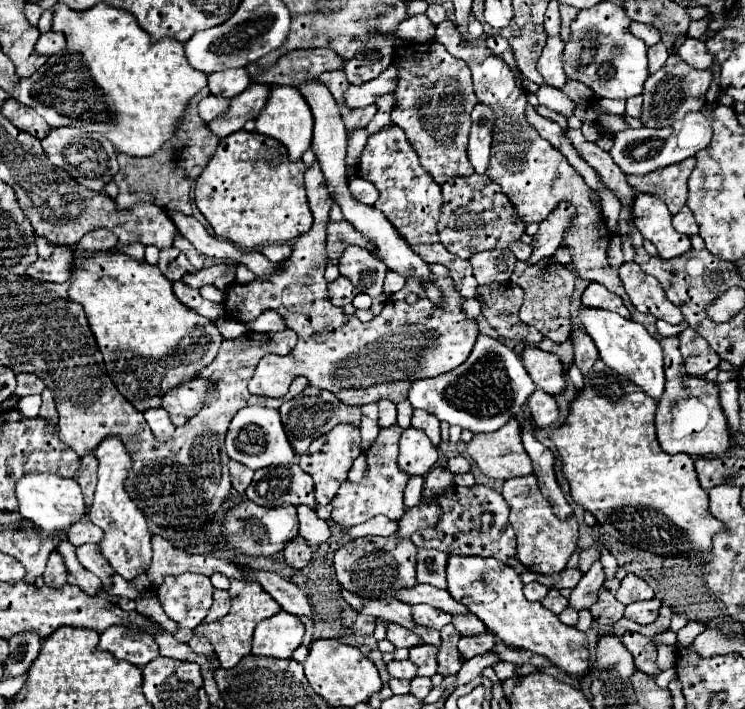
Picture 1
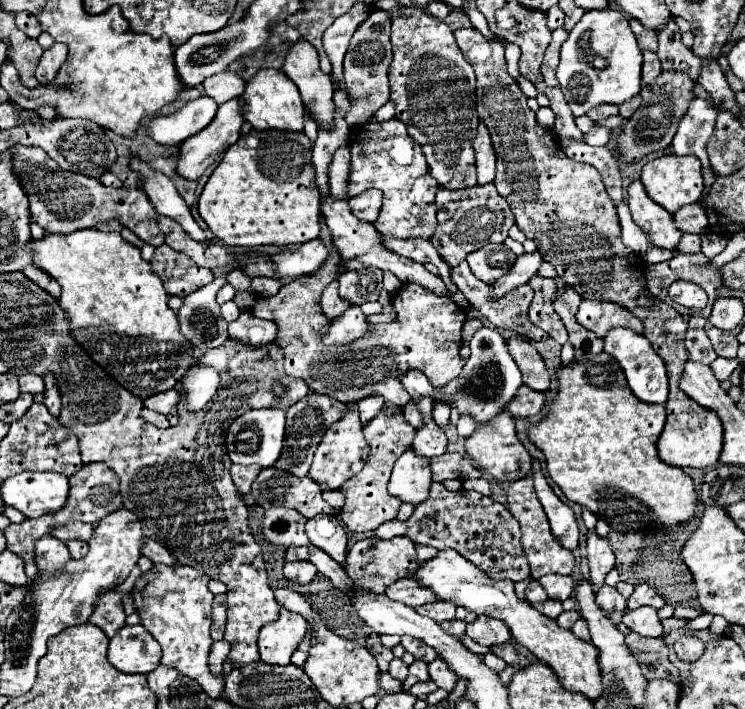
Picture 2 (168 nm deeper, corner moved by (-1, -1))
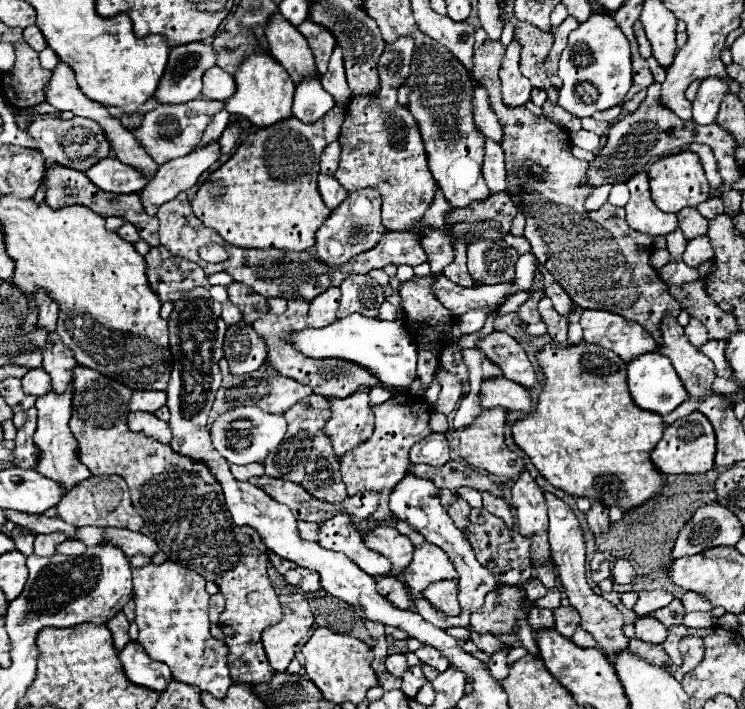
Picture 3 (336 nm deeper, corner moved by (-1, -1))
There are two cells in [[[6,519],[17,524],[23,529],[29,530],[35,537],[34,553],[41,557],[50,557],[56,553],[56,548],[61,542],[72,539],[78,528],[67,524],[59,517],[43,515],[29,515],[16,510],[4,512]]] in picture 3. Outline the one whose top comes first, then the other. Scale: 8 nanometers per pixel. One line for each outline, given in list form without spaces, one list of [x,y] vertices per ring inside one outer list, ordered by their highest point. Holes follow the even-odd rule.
[[[8,510],[4,512],[6,519],[17,524],[23,529],[29,530],[34,535],[51,534],[51,532],[63,532],[69,539],[76,534],[78,528],[67,524],[65,520],[59,517],[48,517],[43,515],[29,515],[16,510]]]
[[[51,532],[51,534],[35,535],[34,553],[41,557],[50,557],[56,553],[56,548],[61,542],[68,540],[69,537],[63,532]]]

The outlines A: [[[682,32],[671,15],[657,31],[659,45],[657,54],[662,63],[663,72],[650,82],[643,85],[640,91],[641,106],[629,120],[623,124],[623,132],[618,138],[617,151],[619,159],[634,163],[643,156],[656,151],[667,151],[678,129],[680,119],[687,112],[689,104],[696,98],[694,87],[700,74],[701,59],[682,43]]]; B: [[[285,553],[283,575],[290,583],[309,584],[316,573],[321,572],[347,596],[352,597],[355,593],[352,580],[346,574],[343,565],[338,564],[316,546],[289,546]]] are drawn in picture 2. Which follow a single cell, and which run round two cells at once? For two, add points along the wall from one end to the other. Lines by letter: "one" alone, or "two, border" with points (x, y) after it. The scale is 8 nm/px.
A: two, border (663, 70), (681, 69), (686, 71), (696, 81)
B: two, border (286, 561), (306, 559), (317, 571)

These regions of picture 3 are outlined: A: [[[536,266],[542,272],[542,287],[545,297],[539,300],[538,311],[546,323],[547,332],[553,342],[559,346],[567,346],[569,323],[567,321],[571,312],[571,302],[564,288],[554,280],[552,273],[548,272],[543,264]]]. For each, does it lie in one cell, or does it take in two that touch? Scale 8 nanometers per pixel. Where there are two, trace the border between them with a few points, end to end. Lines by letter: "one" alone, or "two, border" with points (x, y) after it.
A: two, border (545, 295), (548, 296), (553, 307), (566, 319)

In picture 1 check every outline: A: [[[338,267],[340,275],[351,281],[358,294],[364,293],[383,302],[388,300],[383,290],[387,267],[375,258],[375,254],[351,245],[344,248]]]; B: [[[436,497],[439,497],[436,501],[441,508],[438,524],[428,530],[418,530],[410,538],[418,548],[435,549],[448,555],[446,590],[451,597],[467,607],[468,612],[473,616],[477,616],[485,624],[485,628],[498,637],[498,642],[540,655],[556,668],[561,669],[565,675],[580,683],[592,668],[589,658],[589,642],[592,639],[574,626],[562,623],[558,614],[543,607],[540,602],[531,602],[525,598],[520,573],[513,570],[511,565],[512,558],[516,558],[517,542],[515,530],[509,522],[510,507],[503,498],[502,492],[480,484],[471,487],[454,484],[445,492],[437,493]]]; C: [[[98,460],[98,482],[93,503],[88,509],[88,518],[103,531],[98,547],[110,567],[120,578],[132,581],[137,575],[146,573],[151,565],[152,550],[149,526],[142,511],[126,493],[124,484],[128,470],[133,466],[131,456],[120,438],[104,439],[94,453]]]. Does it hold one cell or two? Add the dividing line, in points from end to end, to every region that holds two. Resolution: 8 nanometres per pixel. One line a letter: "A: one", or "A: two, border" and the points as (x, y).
A: one
B: two, border (448, 556), (450, 554), (489, 556), (497, 558), (505, 564), (510, 563)
C: one

